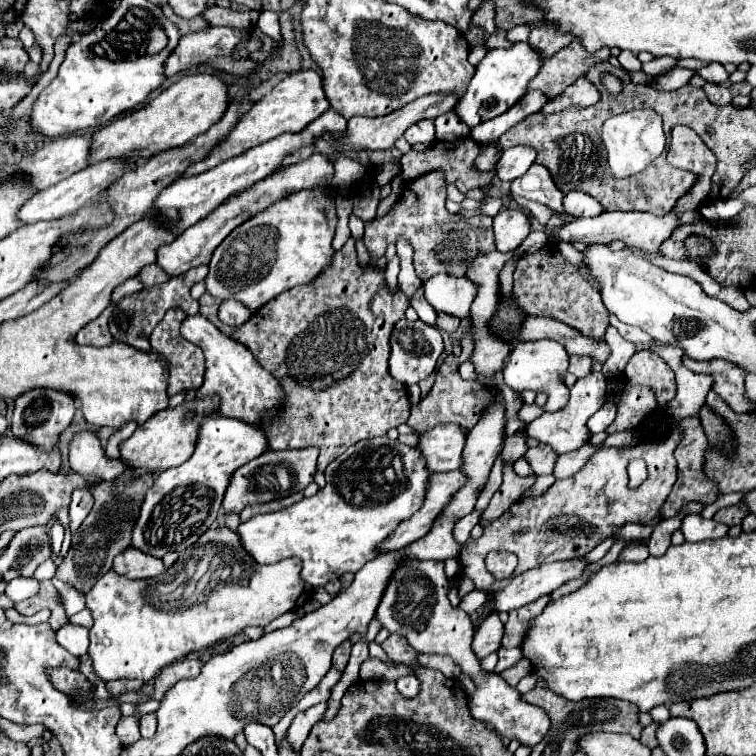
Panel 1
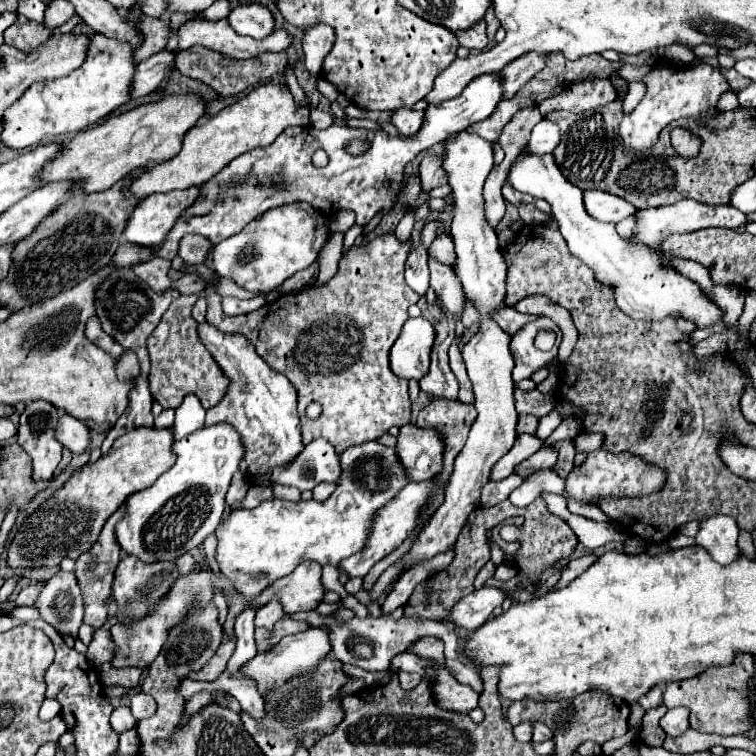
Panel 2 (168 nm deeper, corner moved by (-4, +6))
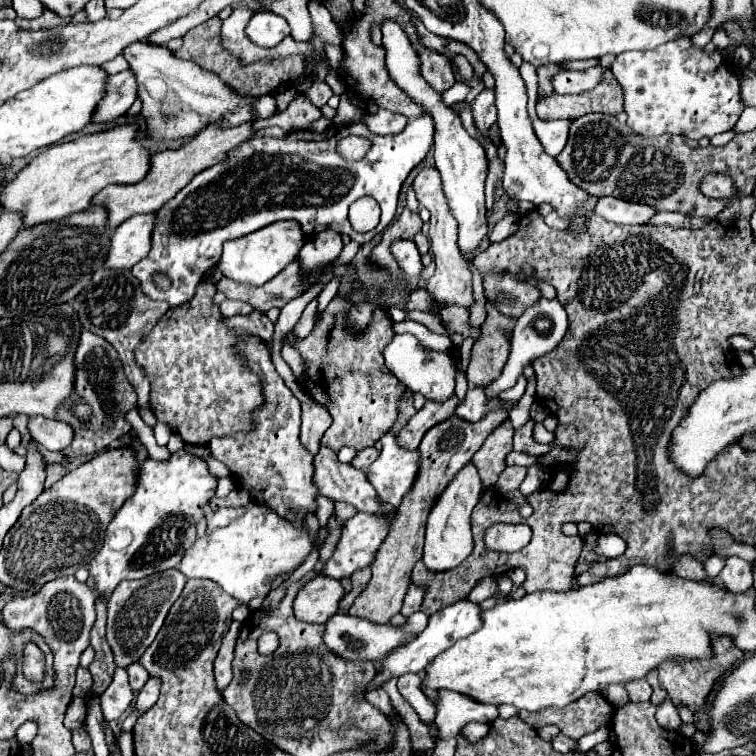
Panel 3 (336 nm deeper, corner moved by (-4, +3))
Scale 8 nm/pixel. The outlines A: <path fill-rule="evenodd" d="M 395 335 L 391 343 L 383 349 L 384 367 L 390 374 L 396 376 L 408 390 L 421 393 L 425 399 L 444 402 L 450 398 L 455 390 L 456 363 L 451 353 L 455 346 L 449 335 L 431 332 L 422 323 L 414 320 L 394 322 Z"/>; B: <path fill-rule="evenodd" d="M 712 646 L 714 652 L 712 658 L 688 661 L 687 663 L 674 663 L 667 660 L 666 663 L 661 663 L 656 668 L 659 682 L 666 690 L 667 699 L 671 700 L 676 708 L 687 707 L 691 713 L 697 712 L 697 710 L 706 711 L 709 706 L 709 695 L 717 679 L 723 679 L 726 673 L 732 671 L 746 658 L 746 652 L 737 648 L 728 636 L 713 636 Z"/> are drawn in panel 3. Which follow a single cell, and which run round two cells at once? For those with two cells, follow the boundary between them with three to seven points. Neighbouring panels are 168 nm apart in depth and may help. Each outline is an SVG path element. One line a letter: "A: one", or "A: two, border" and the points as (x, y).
A: two, border (395, 334), (411, 333), (430, 351), (447, 352), (450, 354)
B: one

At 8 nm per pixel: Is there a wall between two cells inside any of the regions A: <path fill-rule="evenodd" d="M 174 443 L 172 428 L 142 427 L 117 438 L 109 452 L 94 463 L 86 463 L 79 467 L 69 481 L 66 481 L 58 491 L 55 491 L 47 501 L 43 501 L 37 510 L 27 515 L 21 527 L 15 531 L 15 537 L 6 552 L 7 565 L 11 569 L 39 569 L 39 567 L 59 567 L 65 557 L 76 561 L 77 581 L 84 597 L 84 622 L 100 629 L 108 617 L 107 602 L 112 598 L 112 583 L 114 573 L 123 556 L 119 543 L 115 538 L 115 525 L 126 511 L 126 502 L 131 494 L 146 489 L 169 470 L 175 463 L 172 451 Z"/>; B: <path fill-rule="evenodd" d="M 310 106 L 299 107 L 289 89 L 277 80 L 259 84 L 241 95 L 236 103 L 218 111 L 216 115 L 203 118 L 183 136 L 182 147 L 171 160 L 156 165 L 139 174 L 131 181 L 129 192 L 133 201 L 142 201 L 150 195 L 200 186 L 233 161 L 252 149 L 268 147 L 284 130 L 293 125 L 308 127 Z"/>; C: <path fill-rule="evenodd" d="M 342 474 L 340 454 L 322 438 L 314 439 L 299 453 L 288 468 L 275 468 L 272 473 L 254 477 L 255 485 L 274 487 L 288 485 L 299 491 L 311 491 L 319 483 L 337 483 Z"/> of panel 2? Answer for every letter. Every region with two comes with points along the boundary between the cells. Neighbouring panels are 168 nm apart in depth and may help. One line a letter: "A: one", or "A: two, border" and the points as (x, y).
A: two, border (124, 505), (106, 520), (90, 549), (83, 552), (76, 560)
B: one
C: one

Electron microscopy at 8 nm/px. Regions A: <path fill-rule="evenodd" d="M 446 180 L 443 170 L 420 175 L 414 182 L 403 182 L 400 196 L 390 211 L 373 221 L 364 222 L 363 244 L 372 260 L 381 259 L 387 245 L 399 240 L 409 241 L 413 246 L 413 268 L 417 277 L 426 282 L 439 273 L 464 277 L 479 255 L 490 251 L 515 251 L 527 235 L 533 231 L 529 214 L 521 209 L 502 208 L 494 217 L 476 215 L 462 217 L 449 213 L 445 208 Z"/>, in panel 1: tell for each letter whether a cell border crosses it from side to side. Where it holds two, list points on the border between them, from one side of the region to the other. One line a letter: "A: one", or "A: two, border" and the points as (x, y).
A: two, border (492, 218), (491, 228), (496, 249)

